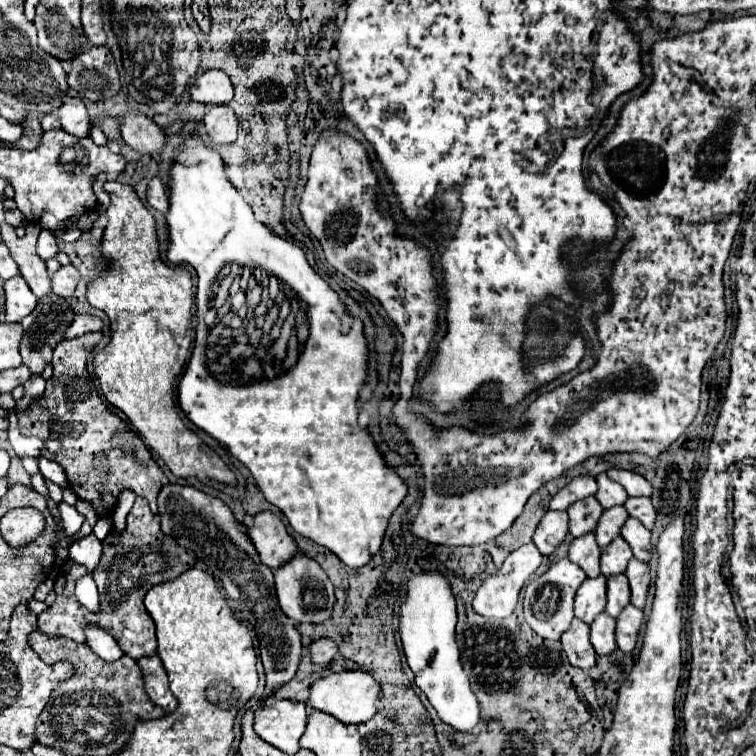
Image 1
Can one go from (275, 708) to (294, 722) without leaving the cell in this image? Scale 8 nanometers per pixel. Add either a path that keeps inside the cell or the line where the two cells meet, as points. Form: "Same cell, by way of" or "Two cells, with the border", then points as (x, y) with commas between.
Same cell, by way of (286, 711)

